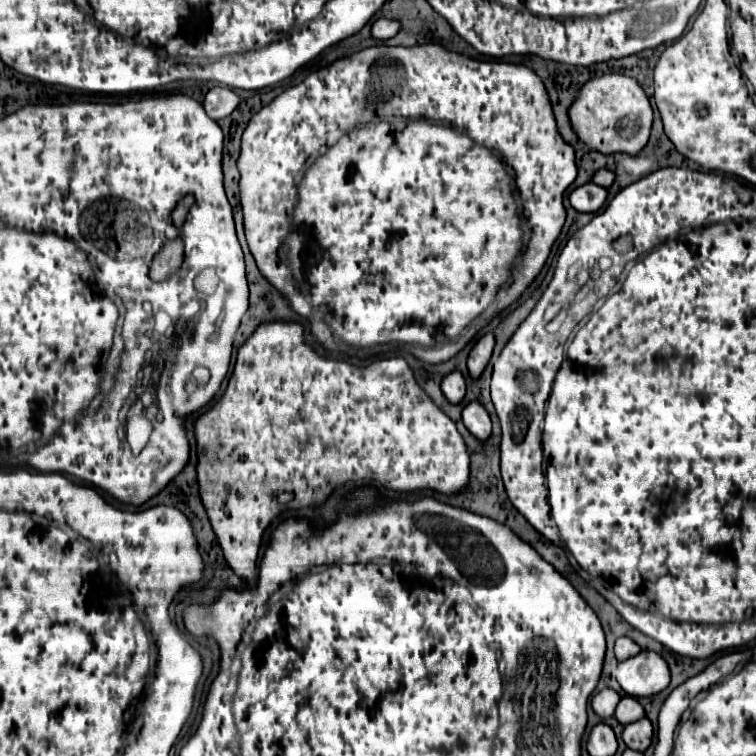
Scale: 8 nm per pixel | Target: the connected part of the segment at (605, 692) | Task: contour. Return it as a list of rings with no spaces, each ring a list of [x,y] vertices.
[[[606,687],[606,689],[602,689],[602,691],[598,691],[598,693],[594,695],[594,699],[592,699],[592,709],[594,709],[594,713],[596,713],[598,717],[608,719],[608,717],[614,715],[614,709],[616,709],[618,701],[620,701],[620,695],[618,695],[614,689],[608,689],[608,687]]]

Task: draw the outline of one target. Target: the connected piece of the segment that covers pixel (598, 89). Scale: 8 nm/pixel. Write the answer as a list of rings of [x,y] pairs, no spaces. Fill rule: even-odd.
[[[610,73],[594,77],[588,81],[588,85],[584,85],[584,89],[580,89],[580,95],[570,107],[570,123],[580,141],[584,141],[590,149],[596,149],[600,153],[636,155],[648,143],[652,107],[636,79],[620,73]]]

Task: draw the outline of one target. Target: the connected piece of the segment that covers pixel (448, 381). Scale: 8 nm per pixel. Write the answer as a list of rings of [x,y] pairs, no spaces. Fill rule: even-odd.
[[[452,371],[450,375],[446,375],[444,381],[442,381],[442,391],[444,391],[444,395],[446,395],[446,399],[450,403],[458,405],[466,395],[466,381],[464,381],[462,373],[460,371]]]

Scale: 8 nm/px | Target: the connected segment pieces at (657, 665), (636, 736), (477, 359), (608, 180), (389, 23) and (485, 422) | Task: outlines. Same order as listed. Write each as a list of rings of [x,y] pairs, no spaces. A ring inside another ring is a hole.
[[[640,651],[632,659],[626,659],[618,665],[616,679],[628,695],[650,697],[668,687],[670,671],[658,653]]]
[[[644,717],[636,723],[628,723],[622,733],[624,743],[634,751],[646,751],[652,745],[652,723]]]
[[[486,333],[486,335],[474,345],[474,349],[470,351],[468,371],[470,371],[470,377],[472,377],[472,379],[478,379],[478,377],[484,373],[490,357],[492,357],[494,343],[496,343],[496,341],[494,341],[494,335],[492,335],[492,333]]]
[[[600,169],[596,175],[594,175],[594,183],[596,185],[600,185],[600,187],[610,187],[612,183],[614,183],[614,179],[616,179],[616,175],[612,173],[612,171],[608,171],[608,169]]]
[[[378,19],[378,21],[372,25],[372,35],[374,35],[376,39],[390,39],[390,37],[394,37],[398,31],[400,31],[400,21],[394,21],[394,19]]]
[[[472,401],[464,407],[462,411],[462,421],[466,425],[466,429],[480,441],[486,441],[490,435],[492,435],[492,423],[490,423],[490,417],[486,413],[486,409],[478,403],[478,401]]]

